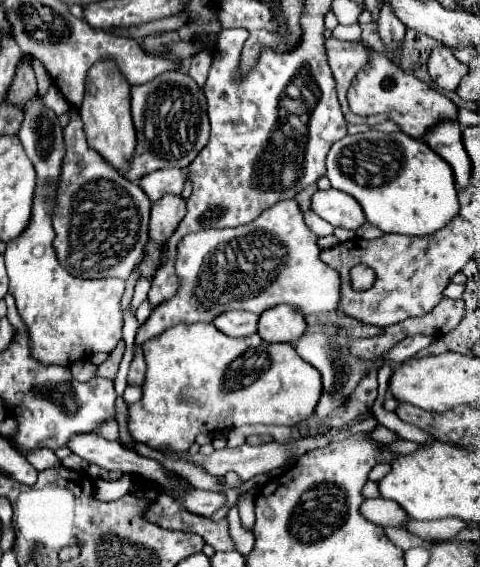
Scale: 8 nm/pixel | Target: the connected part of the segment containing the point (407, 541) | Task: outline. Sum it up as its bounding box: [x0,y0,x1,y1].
[383,527,427,551]

